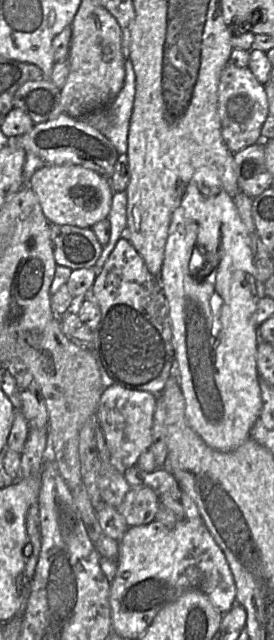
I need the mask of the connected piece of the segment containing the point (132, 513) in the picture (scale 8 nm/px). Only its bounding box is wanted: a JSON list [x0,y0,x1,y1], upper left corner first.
[118,487,159,527]

